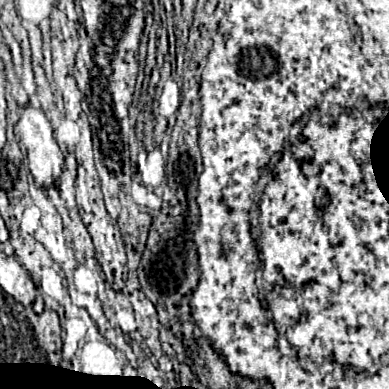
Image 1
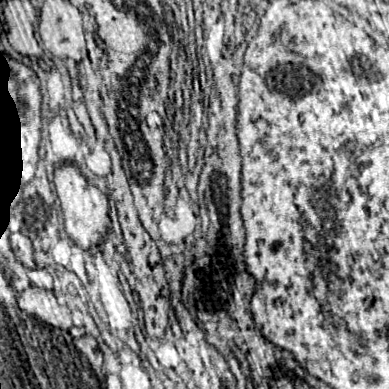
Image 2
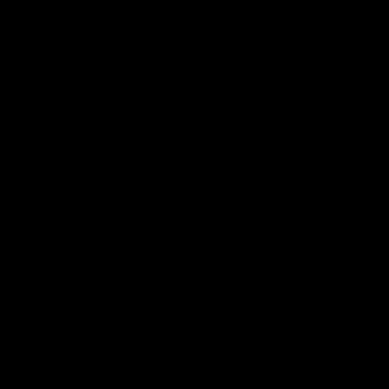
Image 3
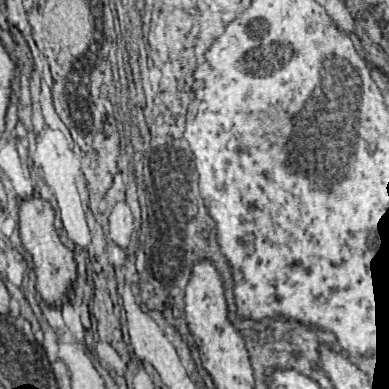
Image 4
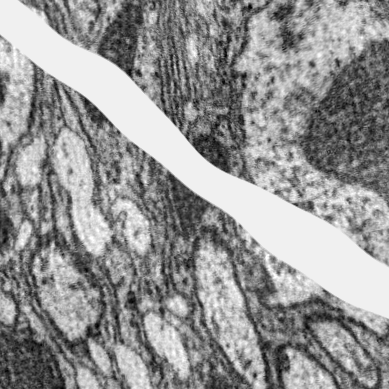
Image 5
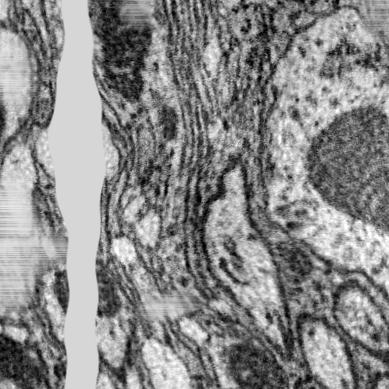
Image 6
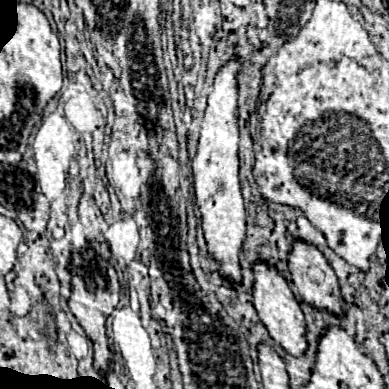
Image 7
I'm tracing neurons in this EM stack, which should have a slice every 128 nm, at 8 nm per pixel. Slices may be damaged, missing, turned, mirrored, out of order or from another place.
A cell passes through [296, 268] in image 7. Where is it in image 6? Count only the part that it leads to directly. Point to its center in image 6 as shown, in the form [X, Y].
[357, 316]

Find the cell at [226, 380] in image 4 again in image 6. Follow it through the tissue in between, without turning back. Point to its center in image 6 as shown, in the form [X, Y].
[240, 263]

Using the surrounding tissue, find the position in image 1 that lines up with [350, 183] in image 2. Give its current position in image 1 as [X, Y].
[319, 169]

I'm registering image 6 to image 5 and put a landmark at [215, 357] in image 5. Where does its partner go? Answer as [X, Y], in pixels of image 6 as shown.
[256, 351]

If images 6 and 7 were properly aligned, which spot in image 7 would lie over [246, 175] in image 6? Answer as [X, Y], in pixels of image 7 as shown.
[230, 146]

